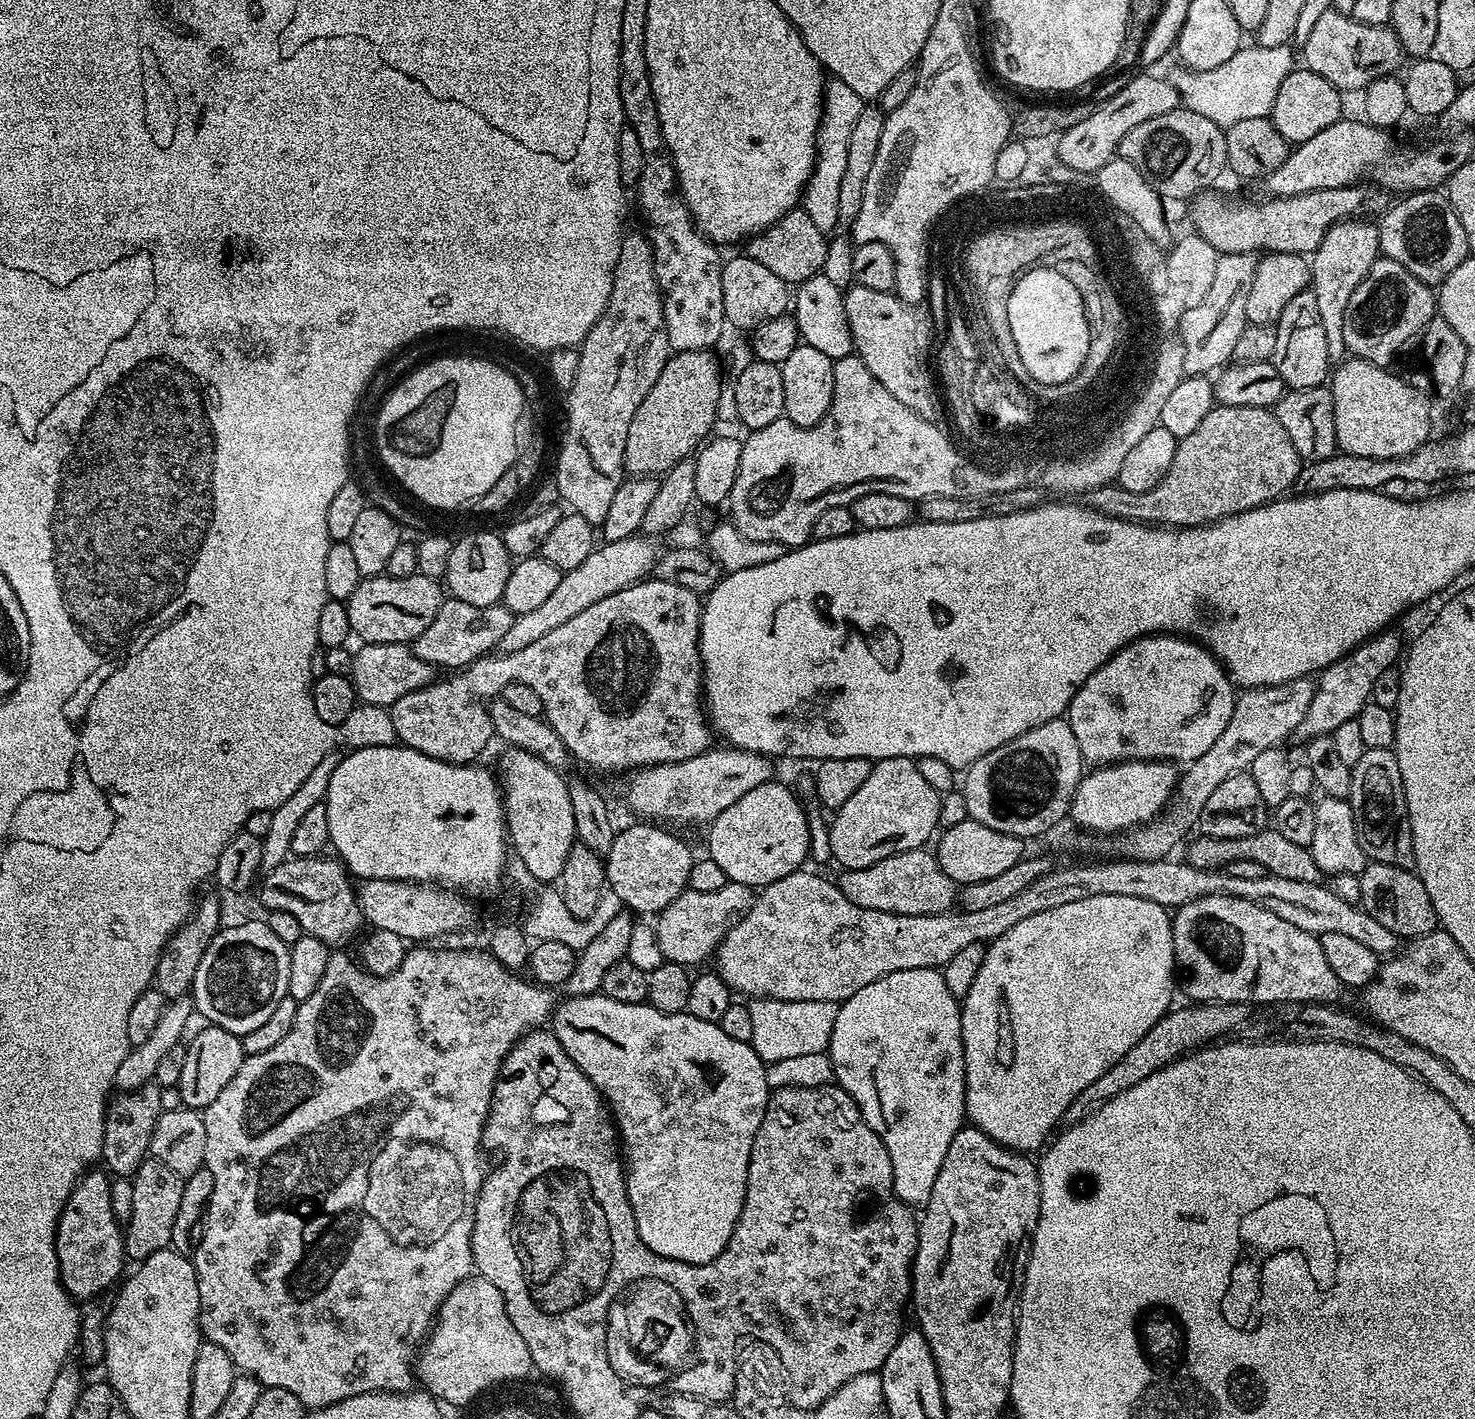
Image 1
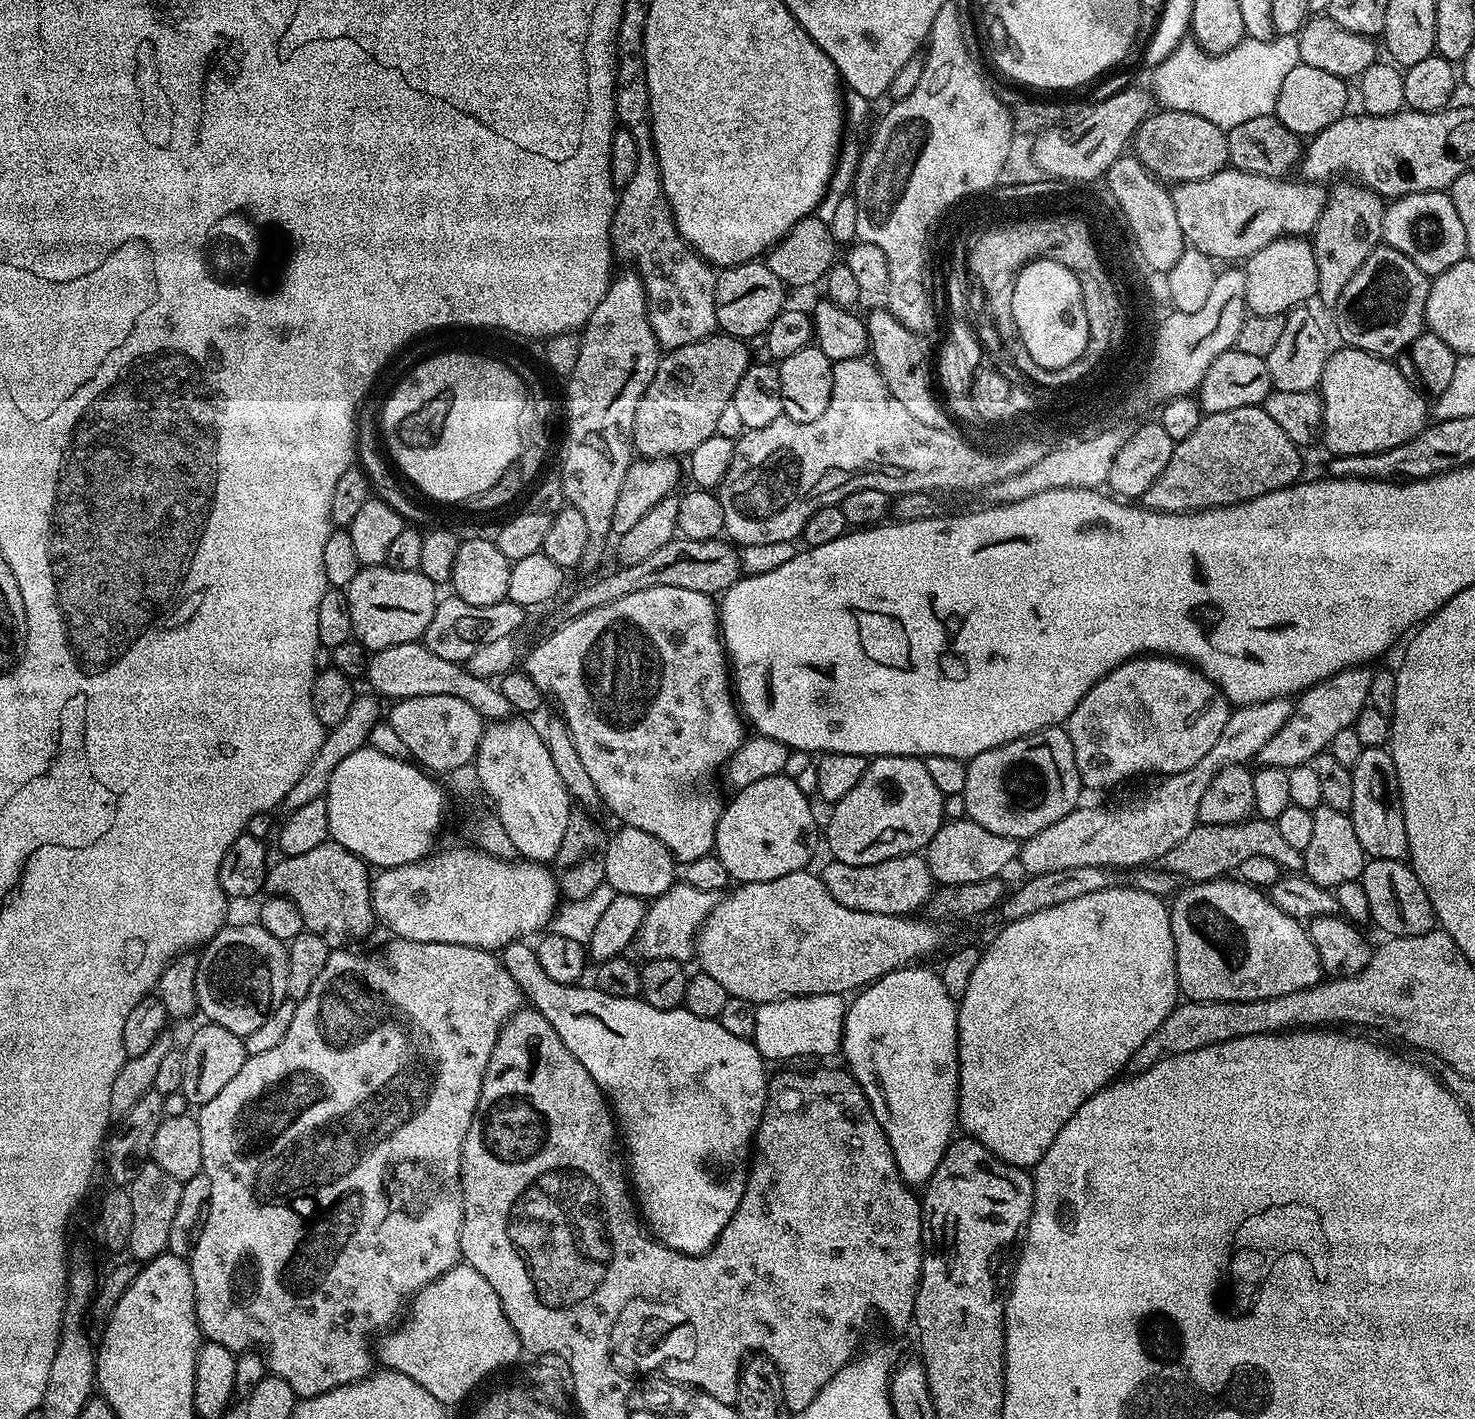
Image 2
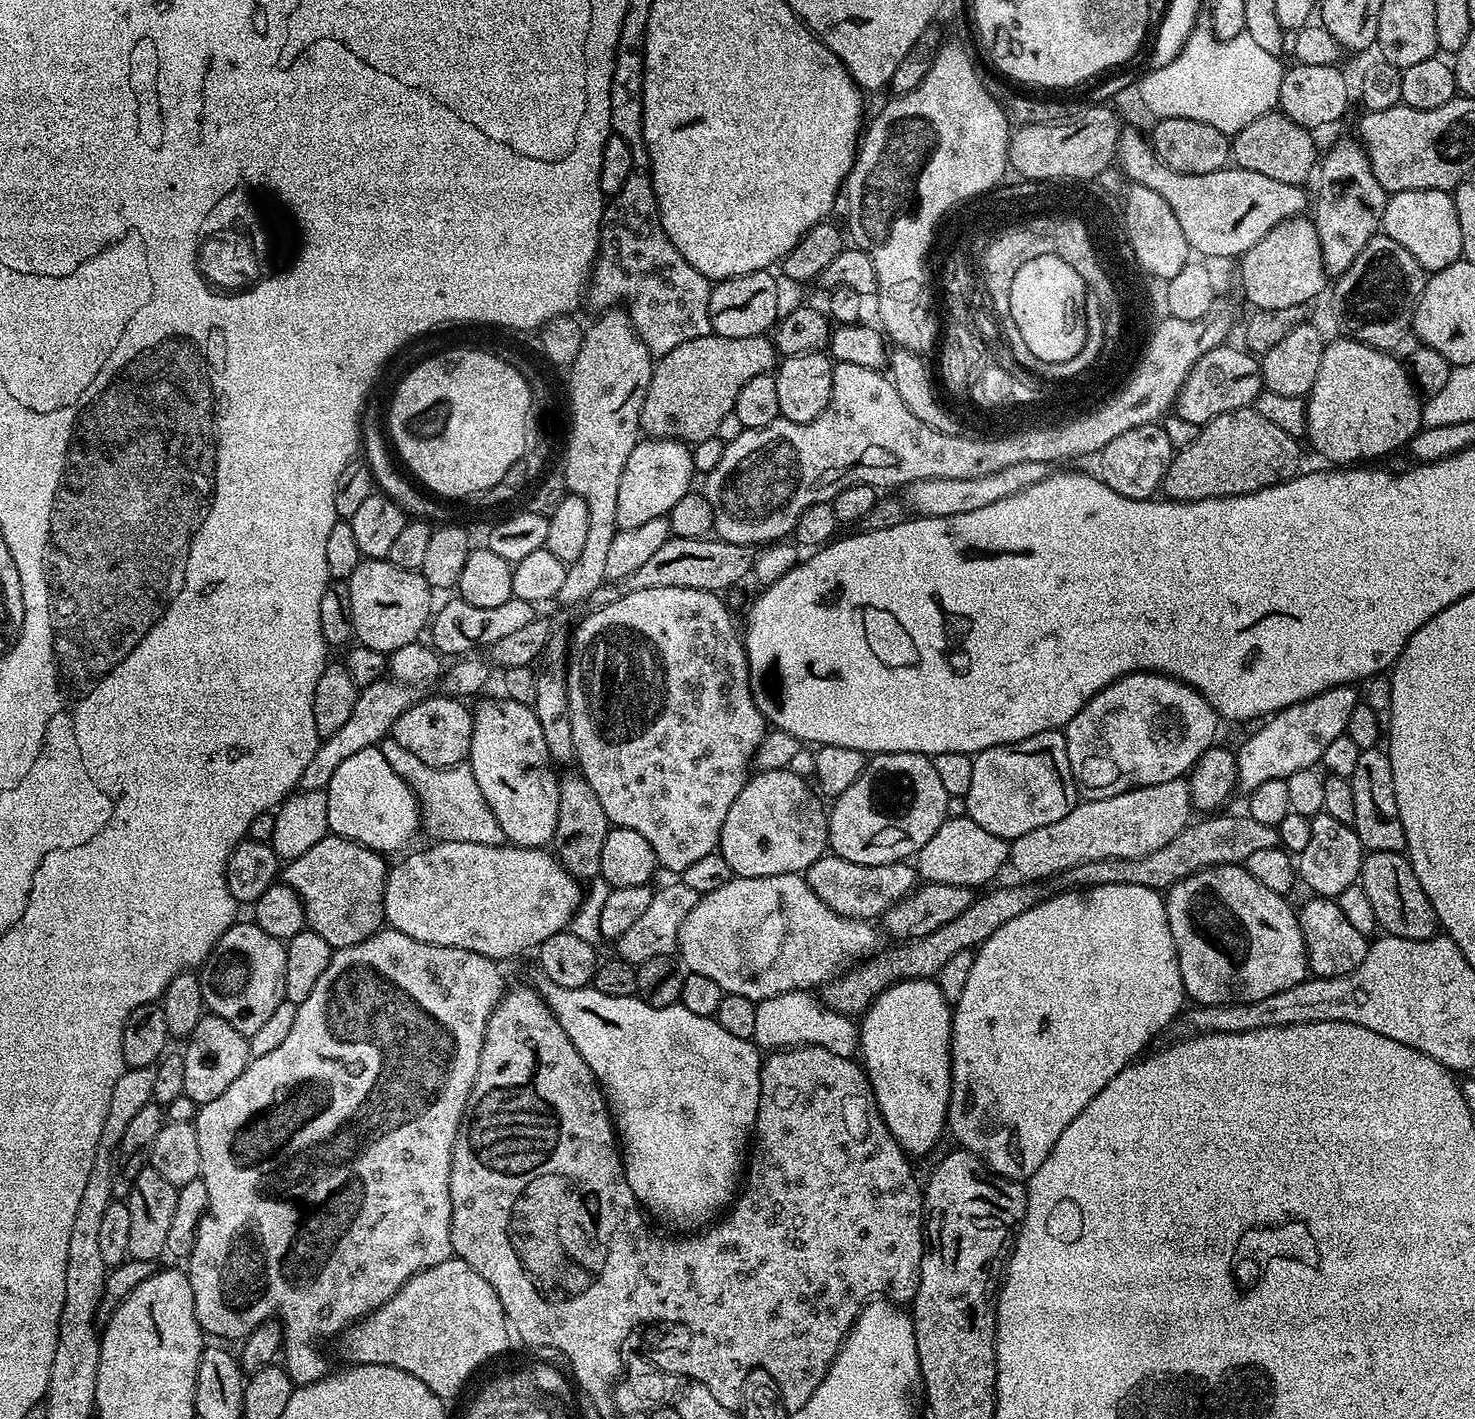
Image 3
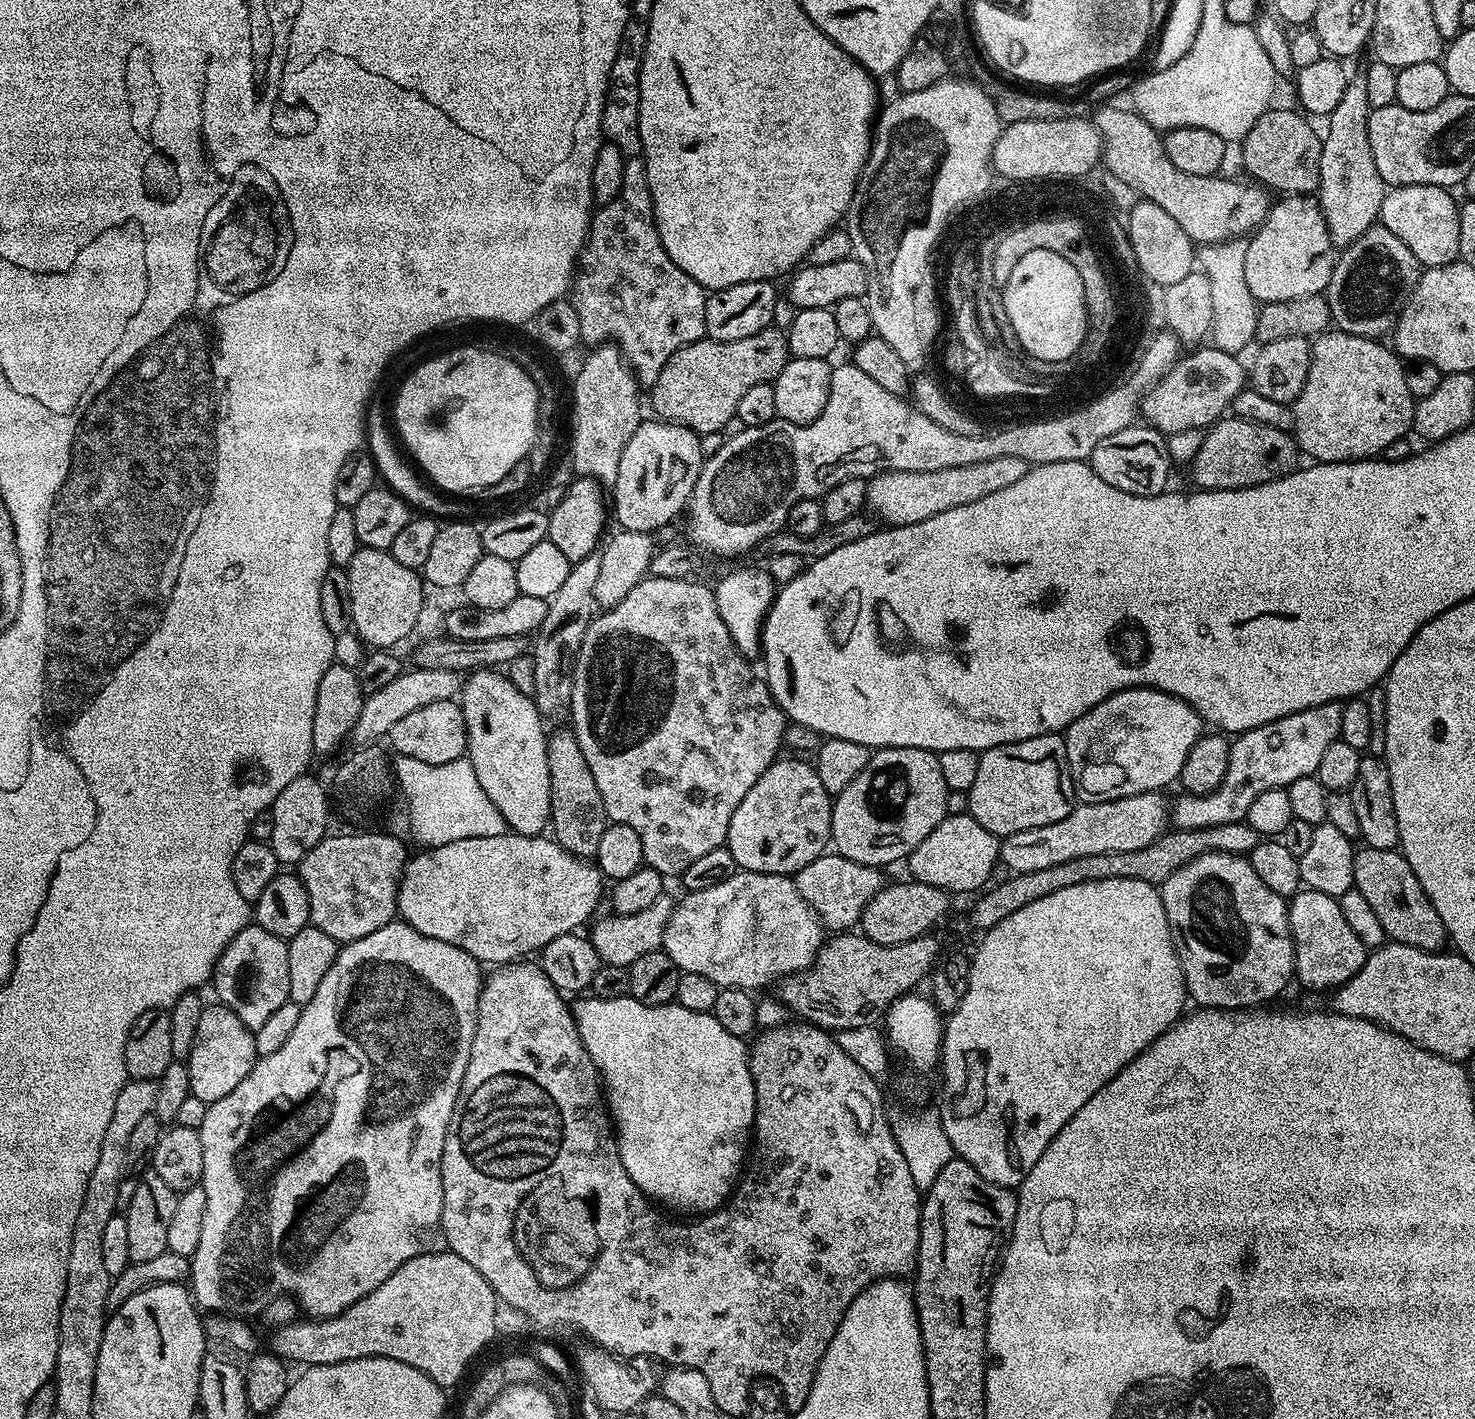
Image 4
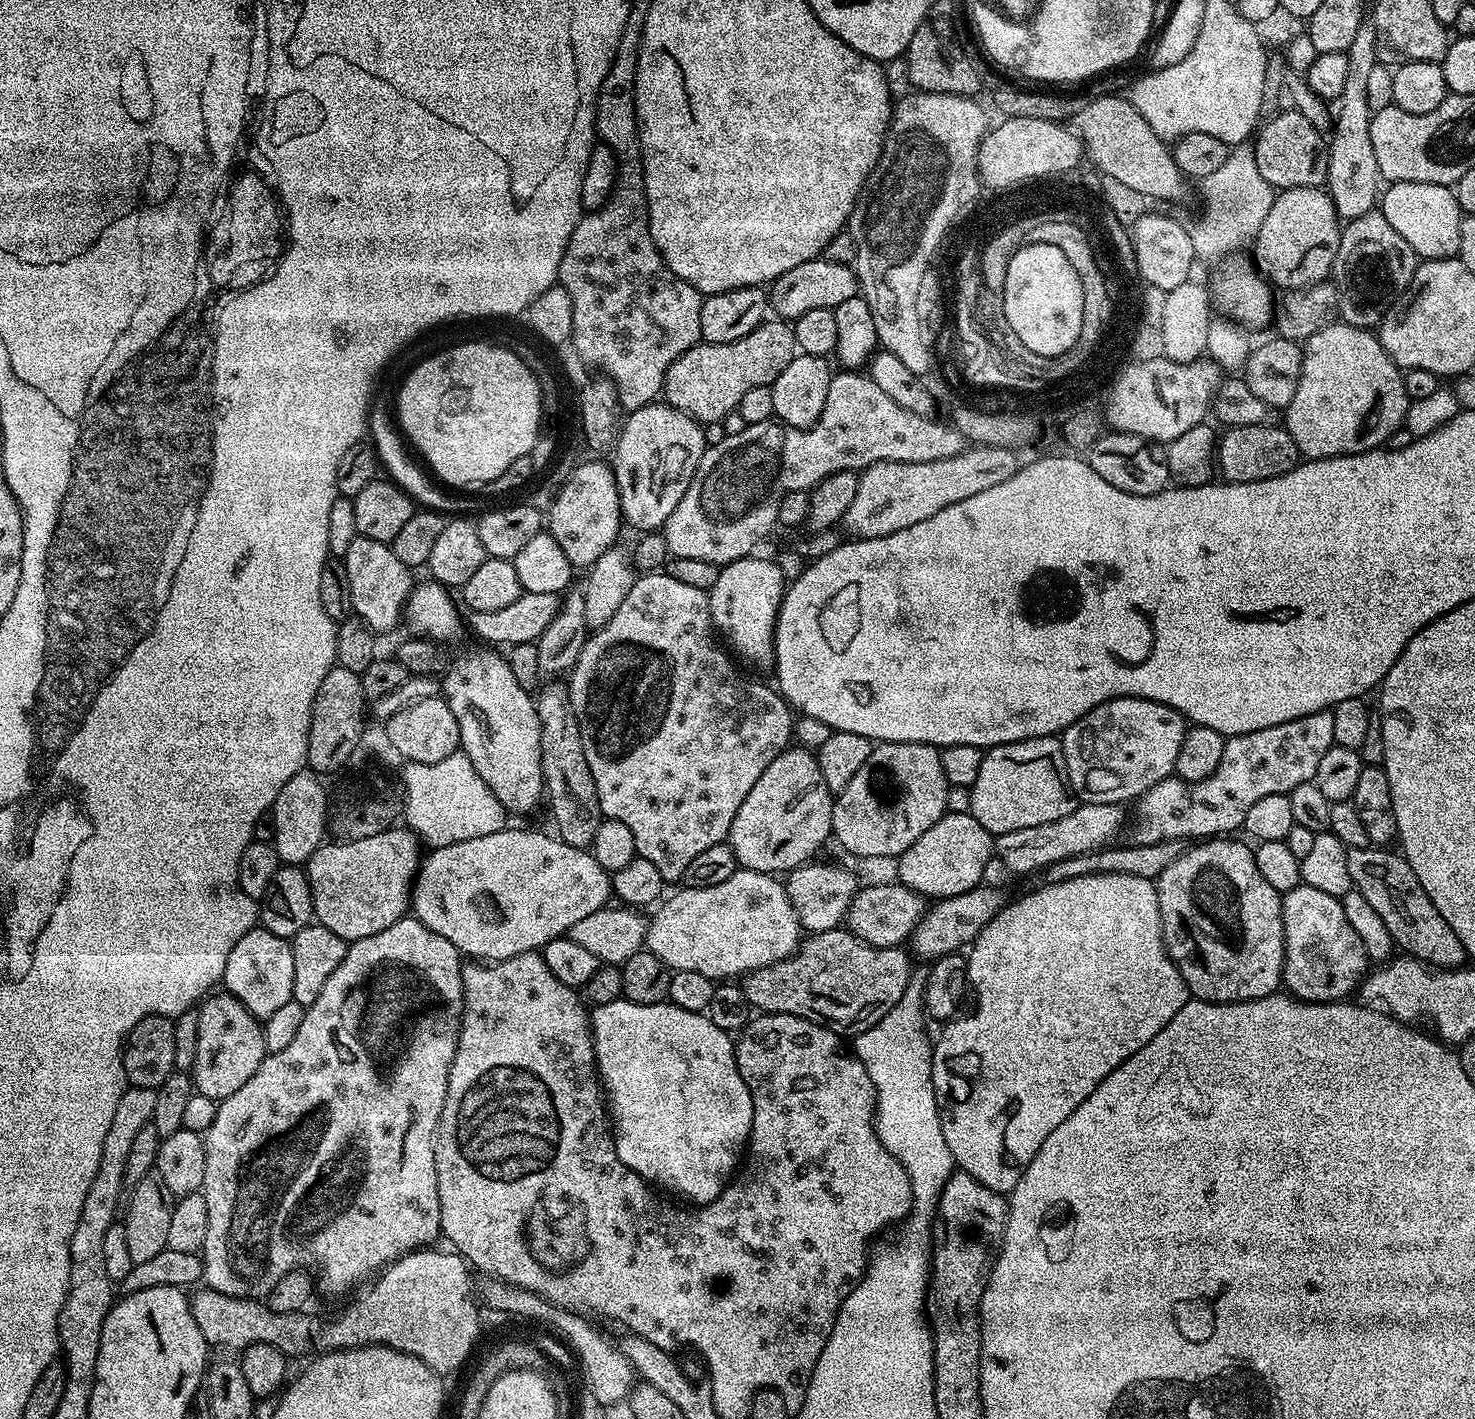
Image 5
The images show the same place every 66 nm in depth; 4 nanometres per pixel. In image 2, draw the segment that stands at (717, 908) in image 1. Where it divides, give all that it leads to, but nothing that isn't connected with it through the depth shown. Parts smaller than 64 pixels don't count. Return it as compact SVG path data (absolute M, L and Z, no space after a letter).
M677 882L670 890L655 897L647 905L644 913L644 921L640 927L638 948L641 948L647 959L670 958L688 962L693 959L696 951L696 935L706 922L706 918L714 910L717 893L706 890L694 890L694 886Z

